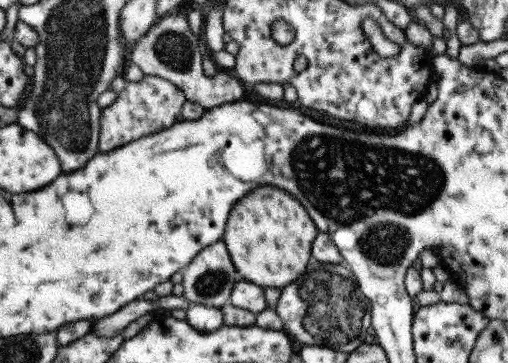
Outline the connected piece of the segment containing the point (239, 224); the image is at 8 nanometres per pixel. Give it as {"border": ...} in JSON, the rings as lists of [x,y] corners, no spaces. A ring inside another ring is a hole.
{"border":[[[263,186],[255,188],[232,206],[220,240],[225,243],[240,280],[263,290],[282,290],[305,272],[307,263],[312,259],[310,248],[316,232],[313,222],[299,202],[285,191]]]}

